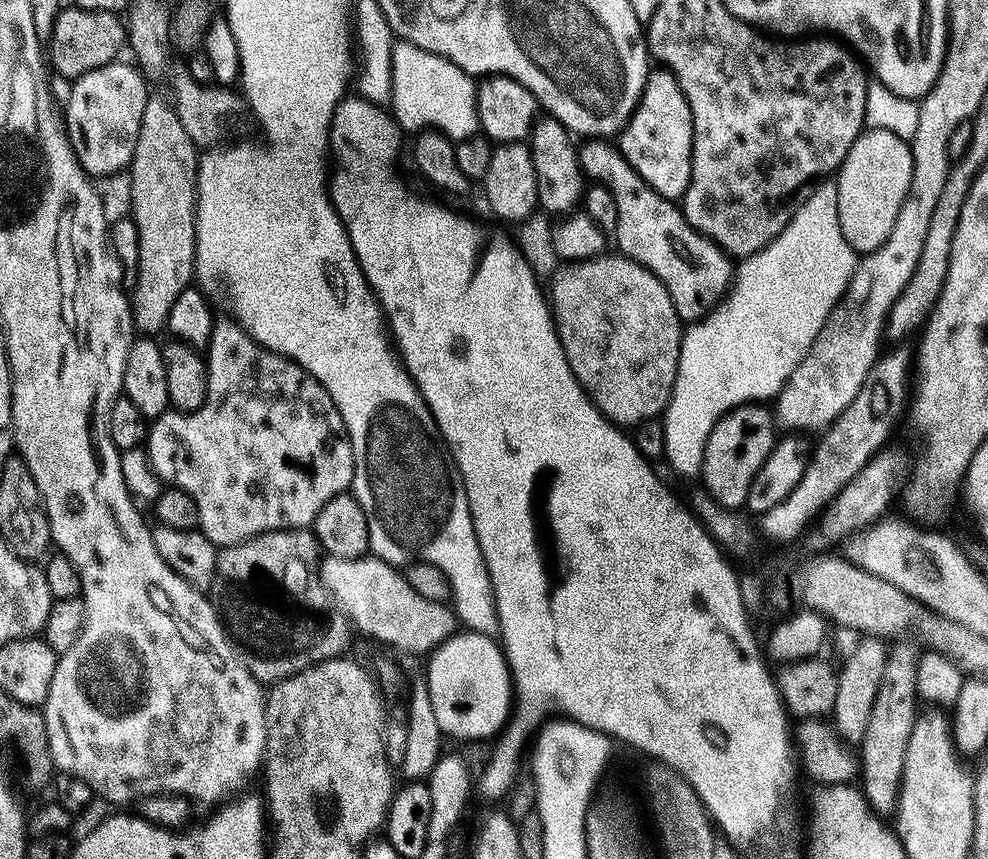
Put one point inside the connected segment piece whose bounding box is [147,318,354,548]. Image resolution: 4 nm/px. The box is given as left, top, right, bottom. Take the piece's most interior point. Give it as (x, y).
(273, 450)

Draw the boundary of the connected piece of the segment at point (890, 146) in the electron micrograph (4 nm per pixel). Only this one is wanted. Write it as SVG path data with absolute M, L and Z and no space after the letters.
M868 128L850 146L838 169L838 218L846 242L857 254L873 252L894 230L894 218L912 181L912 149L909 141L890 134L884 128Z

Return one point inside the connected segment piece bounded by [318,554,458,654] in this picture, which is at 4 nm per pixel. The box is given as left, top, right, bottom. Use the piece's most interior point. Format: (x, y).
(374, 594)

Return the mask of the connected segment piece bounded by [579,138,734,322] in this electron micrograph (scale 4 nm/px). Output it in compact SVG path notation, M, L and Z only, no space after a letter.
M588 138L579 145L580 169L589 181L601 184L614 198L614 206L618 206L618 222L614 239L623 255L629 256L634 262L646 266L666 286L670 298L674 302L674 310L681 321L695 322L707 316L717 303L724 299L734 275L733 269L728 268L728 260L716 248L699 248L696 236L690 229L684 228L684 216L679 212L673 201L662 198L653 188L647 187L638 173L620 155L620 149L615 143L604 138Z

